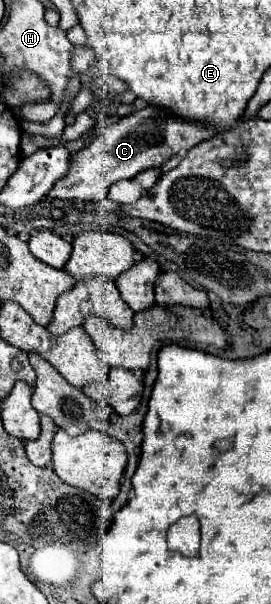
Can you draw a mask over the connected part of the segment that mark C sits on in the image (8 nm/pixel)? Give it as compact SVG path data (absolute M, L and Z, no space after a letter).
M144 107L136 113L122 117L118 123L106 127L88 147L72 153L72 163L48 197L56 199L78 199L78 201L102 201L108 197L110 187L122 179L134 179L146 169L160 167L180 149L192 149L194 145L216 135L216 129L206 129L204 125L190 125L162 113L156 107Z

